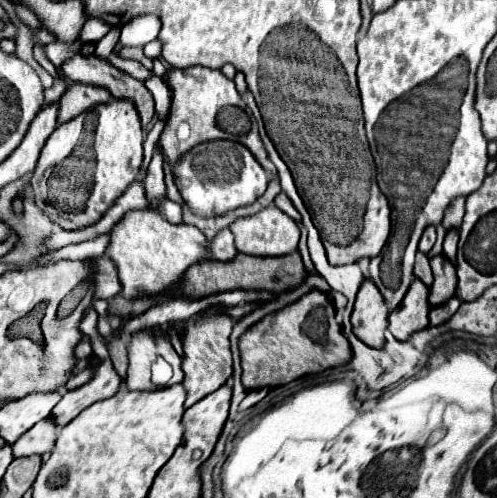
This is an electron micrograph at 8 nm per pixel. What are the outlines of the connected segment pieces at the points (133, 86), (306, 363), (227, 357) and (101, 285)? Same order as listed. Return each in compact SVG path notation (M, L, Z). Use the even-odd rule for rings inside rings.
M95 54L90 56L73 56L69 62L61 66L65 76L71 82L99 86L111 92L117 100L131 100L137 108L139 120L143 126L147 126L155 114L155 104L151 92L145 88L143 82L131 78L129 74L117 70L109 62L103 62ZM88 57L88 58L85 58Z
M309 292L299 302L283 308L273 316L265 316L253 328L249 328L241 340L241 364L243 364L243 388L261 390L285 386L305 374L317 374L333 366L347 364L351 360L351 348L341 328L335 322L335 308L329 304L323 292ZM323 310L321 318L315 318L313 312ZM325 318L325 320L323 320Z
M219 306L197 314L197 324L189 324L189 332L185 334L185 340L183 340L183 350L185 350L183 386L187 390L185 408L191 408L201 398L221 388L233 374L233 358L231 358L231 344L229 344L233 320L229 320L229 316L217 316L217 308Z
M101 256L93 260L97 272L95 272L95 292L97 298L111 300L121 292L121 282L117 278L117 268L109 256Z

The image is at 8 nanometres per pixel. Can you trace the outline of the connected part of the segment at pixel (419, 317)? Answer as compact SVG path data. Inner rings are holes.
M413 280L409 292L401 300L401 304L389 314L389 332L397 340L409 340L415 332L425 330L429 326L429 302L427 302L427 286Z

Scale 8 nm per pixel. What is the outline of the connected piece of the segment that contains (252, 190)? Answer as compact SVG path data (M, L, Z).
M231 140L203 142L185 152L173 166L173 180L187 210L199 218L223 216L229 210L249 206L269 184L269 176L255 156L243 144Z

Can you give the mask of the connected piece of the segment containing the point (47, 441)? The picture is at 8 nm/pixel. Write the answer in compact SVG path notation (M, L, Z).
M51 418L37 422L33 428L29 428L25 432L25 436L21 436L21 440L17 440L11 446L13 458L33 456L33 454L39 454L39 456L49 454L53 450L53 444L55 444L55 434L57 434L57 426L53 424Z

